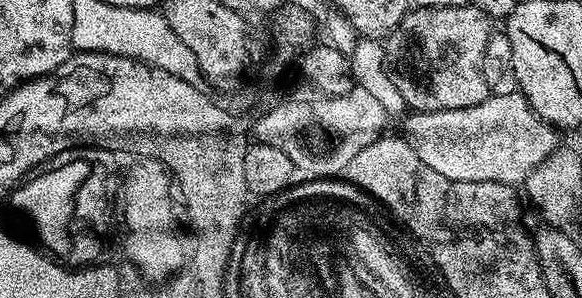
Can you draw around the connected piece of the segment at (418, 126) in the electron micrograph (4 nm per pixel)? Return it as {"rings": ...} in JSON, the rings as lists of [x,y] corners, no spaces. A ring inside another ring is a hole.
{"rings":[[[521,92],[494,93],[484,101],[464,109],[414,111],[404,121],[403,138],[423,163],[435,169],[447,182],[496,181],[511,185],[523,182],[528,174],[559,146],[557,130],[532,109]]]}

